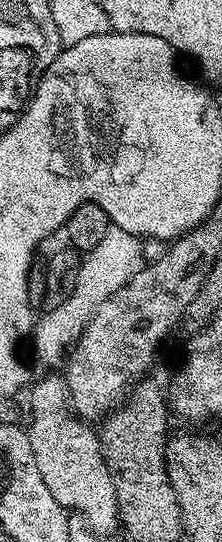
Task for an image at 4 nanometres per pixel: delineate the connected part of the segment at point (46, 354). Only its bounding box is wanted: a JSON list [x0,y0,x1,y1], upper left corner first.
[33,224,148,371]

